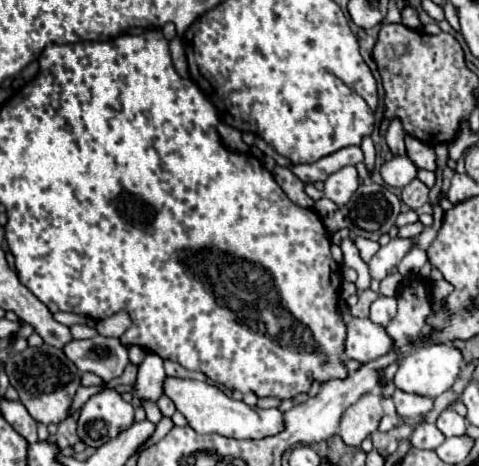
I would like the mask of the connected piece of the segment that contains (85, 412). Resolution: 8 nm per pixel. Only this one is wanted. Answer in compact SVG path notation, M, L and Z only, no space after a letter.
M105 388L103 392L91 396L83 406L77 422L77 434L87 446L99 448L131 424L133 406L125 402L117 390Z

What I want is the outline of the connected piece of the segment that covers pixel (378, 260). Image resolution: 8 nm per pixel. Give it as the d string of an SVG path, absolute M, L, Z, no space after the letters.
M395 238L387 246L381 246L379 252L369 262L369 272L375 280L383 280L401 258L413 248L413 238Z

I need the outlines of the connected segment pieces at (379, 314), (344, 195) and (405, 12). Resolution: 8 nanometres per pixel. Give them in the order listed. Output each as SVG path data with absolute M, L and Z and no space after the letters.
M379 296L373 304L371 304L371 312L369 312L369 320L379 324L379 326L387 326L391 322L391 318L397 312L397 302L395 298L387 298L387 296Z
M345 166L325 180L325 198L333 200L337 206L345 206L351 194L357 190L357 186L359 176L355 166Z
M405 6L405 8L401 10L401 24L407 26L407 28L413 28L413 30L419 30L421 22L419 22L419 12L417 12L417 8Z

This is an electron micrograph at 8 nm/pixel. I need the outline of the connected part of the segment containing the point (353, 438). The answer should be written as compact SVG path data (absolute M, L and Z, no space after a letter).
M365 394L359 398L359 402L351 404L343 418L341 418L341 438L349 446L359 446L363 438L367 438L373 430L377 430L377 424L383 416L381 396L377 394Z

